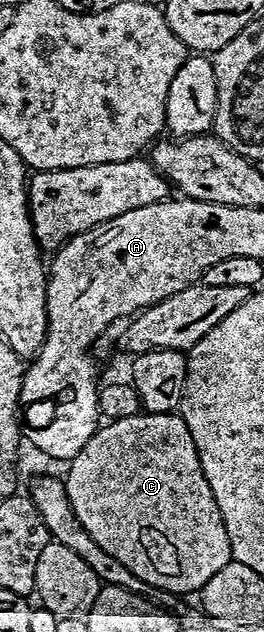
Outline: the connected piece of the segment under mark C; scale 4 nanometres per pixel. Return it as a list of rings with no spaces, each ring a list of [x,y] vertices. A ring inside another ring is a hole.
[[[142,413],[106,422],[104,425],[98,426],[97,432],[87,441],[87,445],[83,445],[83,449],[79,449],[79,453],[71,460],[68,467],[69,476],[65,475],[63,480],[66,495],[74,509],[75,517],[79,517],[83,529],[87,529],[87,533],[91,533],[95,542],[107,553],[111,553],[111,557],[123,561],[123,565],[127,565],[127,569],[131,569],[131,573],[135,573],[135,577],[143,577],[143,581],[161,587],[164,591],[178,593],[193,591],[193,593],[197,593],[200,592],[203,585],[207,585],[207,581],[211,581],[211,577],[215,577],[215,573],[219,573],[219,569],[223,569],[223,565],[227,565],[232,560],[231,541],[227,537],[227,525],[223,525],[223,513],[219,513],[219,505],[215,505],[215,497],[211,493],[211,485],[207,485],[207,477],[203,473],[203,465],[199,461],[199,453],[195,449],[195,441],[191,437],[191,429],[187,429],[180,414],[150,415]]]

